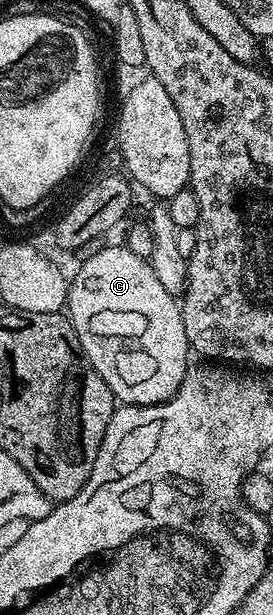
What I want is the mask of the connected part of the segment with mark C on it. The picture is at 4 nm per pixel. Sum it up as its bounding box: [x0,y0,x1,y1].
[66,246,190,404]

